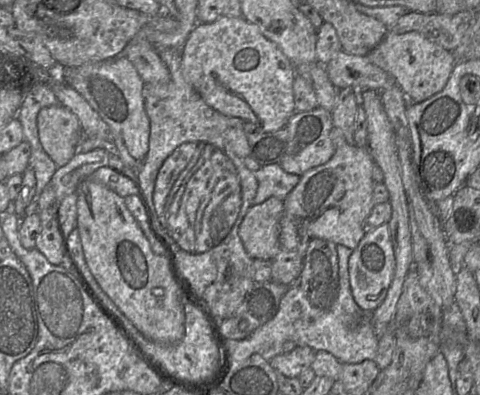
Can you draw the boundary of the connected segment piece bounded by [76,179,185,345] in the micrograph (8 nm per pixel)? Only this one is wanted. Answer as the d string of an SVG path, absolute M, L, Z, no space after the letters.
M83 179L76 188L77 229L85 261L93 277L115 307L147 339L173 345L185 334L185 312L181 287L172 278L165 256L155 254L137 221L125 205L124 198L104 185Z

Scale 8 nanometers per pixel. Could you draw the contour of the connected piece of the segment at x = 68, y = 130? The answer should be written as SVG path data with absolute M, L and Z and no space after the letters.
M57 103L40 110L37 126L45 152L57 167L65 166L77 153L83 132L77 116Z

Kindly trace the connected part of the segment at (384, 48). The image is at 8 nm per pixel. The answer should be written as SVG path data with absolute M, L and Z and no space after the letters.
M419 32L389 33L367 55L368 59L395 80L408 101L422 102L442 91L456 60L451 51L432 42Z

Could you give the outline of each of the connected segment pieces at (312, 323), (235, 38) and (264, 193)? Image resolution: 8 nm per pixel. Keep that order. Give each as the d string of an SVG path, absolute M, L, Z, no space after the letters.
M337 245L339 289L331 306L327 309L313 307L297 285L292 285L282 297L275 315L258 327L247 338L228 340L231 363L242 362L253 354L260 354L268 362L282 353L286 341L298 346L309 346L316 351L326 351L341 363L356 364L374 360L378 350L378 339L371 321L371 312L362 310L355 302L349 280L348 261L352 250Z
M225 16L219 17L217 20L211 23L198 23L190 32L182 48L181 69L185 80L194 88L194 90L201 96L207 105L225 116L240 118L248 121L251 124L260 127L263 132L273 132L284 128L288 120L295 113L293 93L293 83L297 75L295 65L274 42L267 39L261 33L257 25L247 21L242 16Z
M279 164L264 165L254 175L258 188L252 205L258 205L271 197L284 200L300 180L299 175L284 171Z

